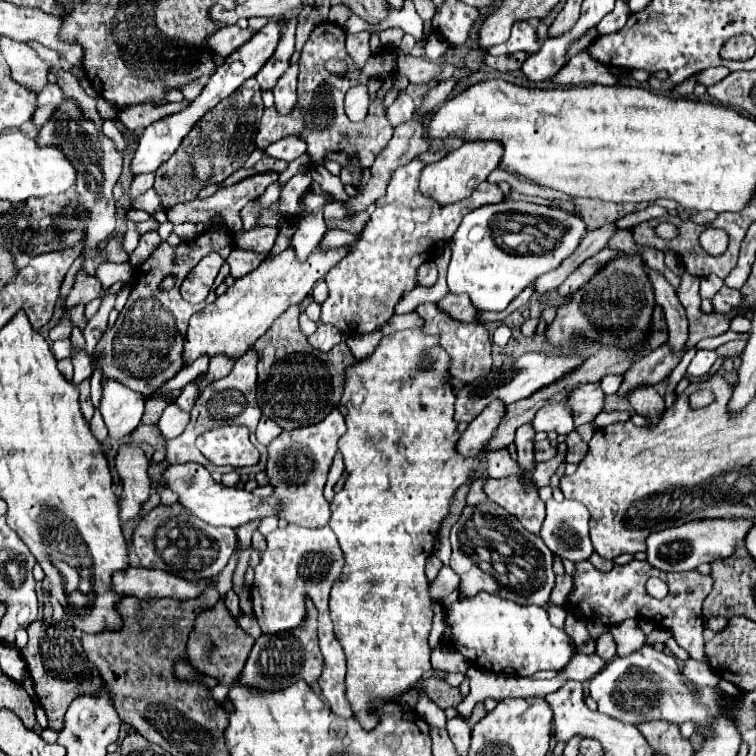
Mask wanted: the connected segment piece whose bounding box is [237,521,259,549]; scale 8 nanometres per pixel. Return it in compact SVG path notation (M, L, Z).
M253 521L253 523L243 525L243 527L239 527L239 529L237 529L237 537L239 537L239 541L241 541L241 547L243 547L243 549L251 547L251 535L253 535L253 531L255 531L257 523L259 523L259 521Z

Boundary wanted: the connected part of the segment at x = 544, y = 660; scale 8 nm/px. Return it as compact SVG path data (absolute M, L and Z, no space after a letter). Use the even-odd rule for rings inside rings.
M489 593L465 597L447 609L443 641L457 647L471 665L497 675L531 677L541 669L561 671L575 655L569 635L549 623L543 607L519 607Z

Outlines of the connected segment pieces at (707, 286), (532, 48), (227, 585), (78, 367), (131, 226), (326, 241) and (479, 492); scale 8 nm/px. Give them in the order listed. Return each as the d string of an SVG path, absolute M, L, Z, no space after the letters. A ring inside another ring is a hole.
M709 275L701 279L701 299L711 299L723 287L723 279L717 275Z
M515 23L515 27L511 29L511 39L503 45L489 49L491 55L513 55L517 51L523 51L527 55L533 55L535 51L539 51L537 33L529 23Z
M237 553L229 559L229 563L227 563L227 567L221 571L221 575L217 577L217 585L215 585L215 589L219 591L219 595L221 595L221 599L225 601L225 595L227 595L227 591L231 589L231 577L233 577L233 571L235 571L235 563L237 563Z
M83 351L73 353L73 365L75 365L75 375L73 375L73 383L79 385L83 379L91 377L91 357Z
M128 220L127 227L128 230L124 237L123 249L130 254L137 247L140 236L136 230L135 222Z
M328 229L325 235L322 237L320 244L323 249L329 249L329 247L339 247L342 245L349 245L358 239L358 234L353 235L348 231L342 229Z
M485 479L473 481L473 485L471 485L471 489L469 489L469 495L467 495L467 505L479 505L479 503L485 501L483 483L485 483Z

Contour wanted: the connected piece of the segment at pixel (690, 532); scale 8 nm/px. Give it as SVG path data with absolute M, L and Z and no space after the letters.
M699 519L675 525L647 537L647 561L661 571L691 571L701 563L727 559L735 553L737 545L745 541L747 531L755 525L751 519Z

